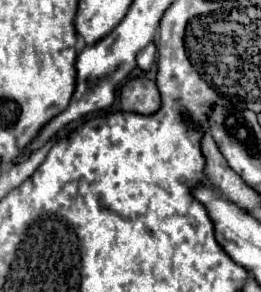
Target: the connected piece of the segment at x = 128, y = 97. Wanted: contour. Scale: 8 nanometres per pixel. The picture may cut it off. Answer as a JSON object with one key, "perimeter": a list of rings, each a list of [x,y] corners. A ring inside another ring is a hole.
{"perimeter":[[[144,76],[124,82],[120,90],[120,106],[126,112],[154,114],[160,108],[160,94],[156,84]]]}

